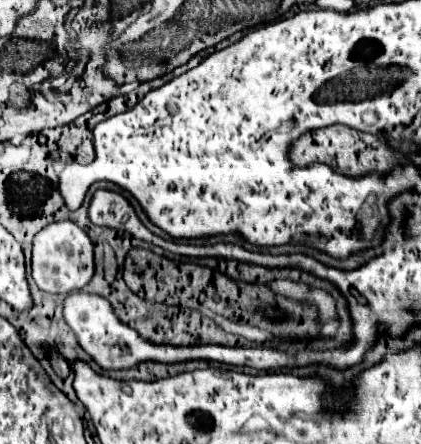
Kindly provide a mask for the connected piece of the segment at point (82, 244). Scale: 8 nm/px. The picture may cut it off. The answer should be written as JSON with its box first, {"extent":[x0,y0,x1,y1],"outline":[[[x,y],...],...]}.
{"extent":[31,221,93,293],"outline":[[[53,221],[33,239],[31,271],[39,289],[47,293],[71,293],[85,287],[93,275],[93,243],[89,235],[73,221]]]}

